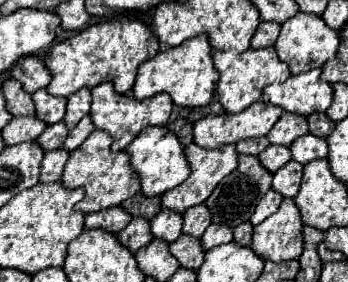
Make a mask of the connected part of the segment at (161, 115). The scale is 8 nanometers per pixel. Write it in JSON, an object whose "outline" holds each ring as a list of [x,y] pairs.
{"outline":[[[111,81],[99,83],[97,87],[91,89],[91,93],[93,93],[91,121],[93,121],[93,125],[97,129],[105,129],[105,131],[111,133],[113,143],[117,147],[113,151],[125,149],[139,135],[139,131],[143,127],[149,127],[149,125],[165,125],[169,121],[171,111],[173,111],[173,103],[171,103],[171,97],[167,97],[167,93],[159,93],[159,95],[153,95],[153,97],[147,97],[147,99],[139,101],[133,95],[119,95],[113,89],[113,83]]]}

